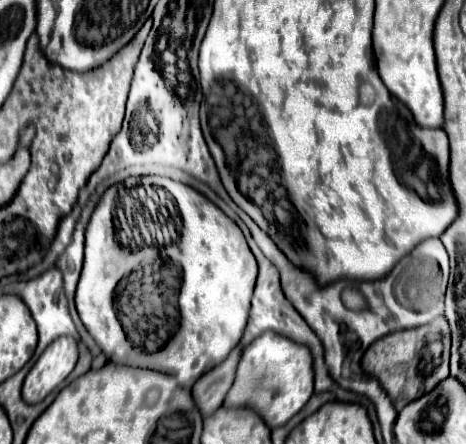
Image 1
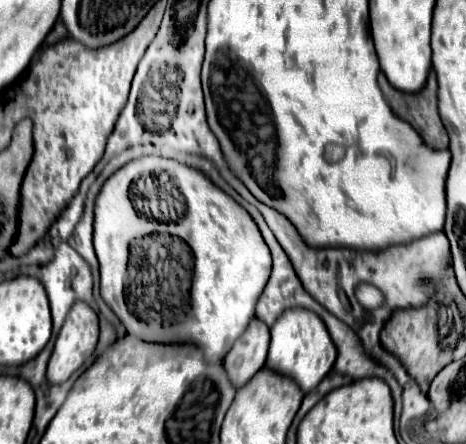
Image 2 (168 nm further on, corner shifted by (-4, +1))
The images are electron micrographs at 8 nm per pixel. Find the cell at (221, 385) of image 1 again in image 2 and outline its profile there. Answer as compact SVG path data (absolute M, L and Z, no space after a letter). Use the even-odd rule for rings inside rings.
M257 318L251 320L249 328L235 342L231 352L223 358L223 370L231 384L239 390L255 372L261 370L269 348L269 328Z

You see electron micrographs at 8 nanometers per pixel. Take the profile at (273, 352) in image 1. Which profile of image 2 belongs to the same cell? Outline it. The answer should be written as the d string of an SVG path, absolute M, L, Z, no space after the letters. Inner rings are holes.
M295 308L285 310L279 316L279 320L275 320L275 324L271 326L269 354L263 366L271 372L277 372L283 378L291 378L303 394L309 394L331 372L335 358L337 358L335 344L331 342L329 332L321 318L303 308Z

